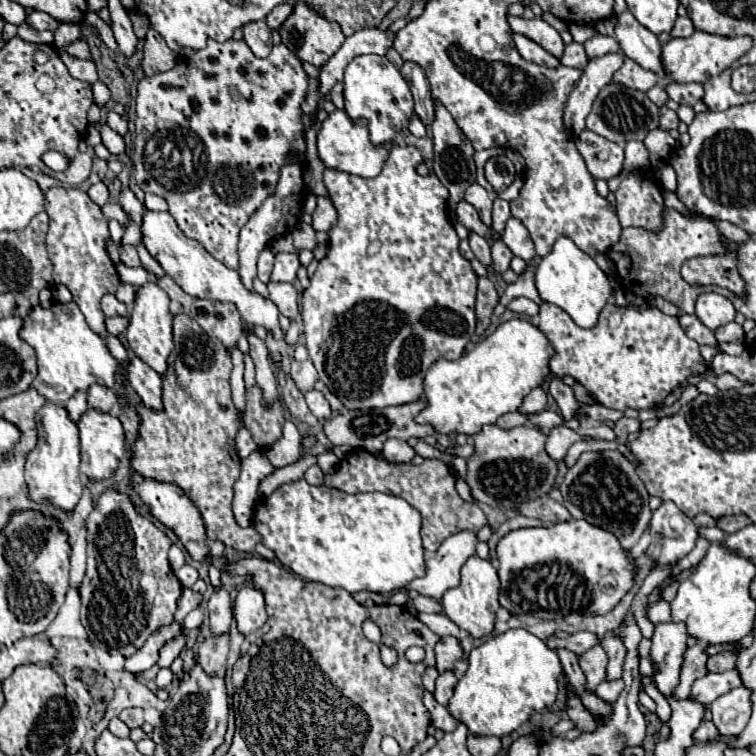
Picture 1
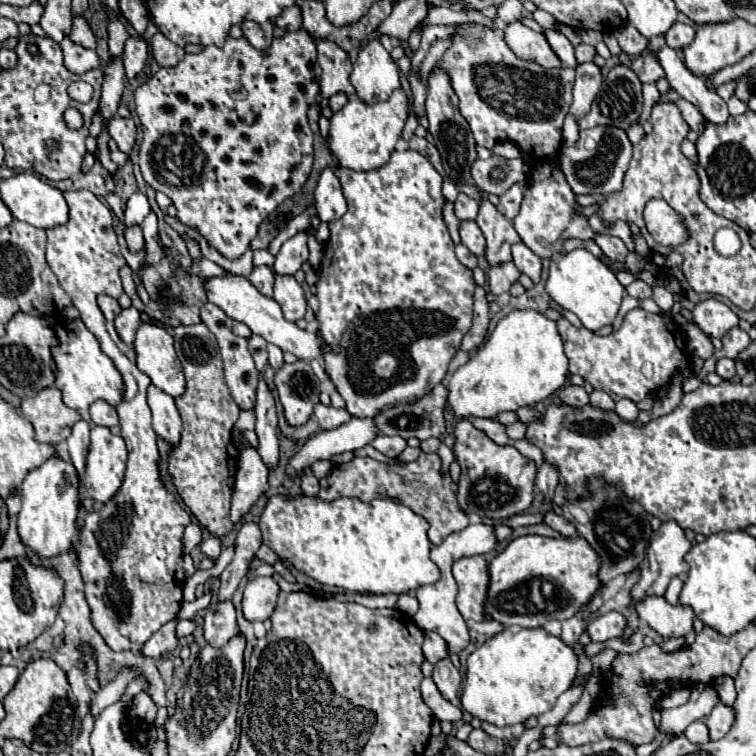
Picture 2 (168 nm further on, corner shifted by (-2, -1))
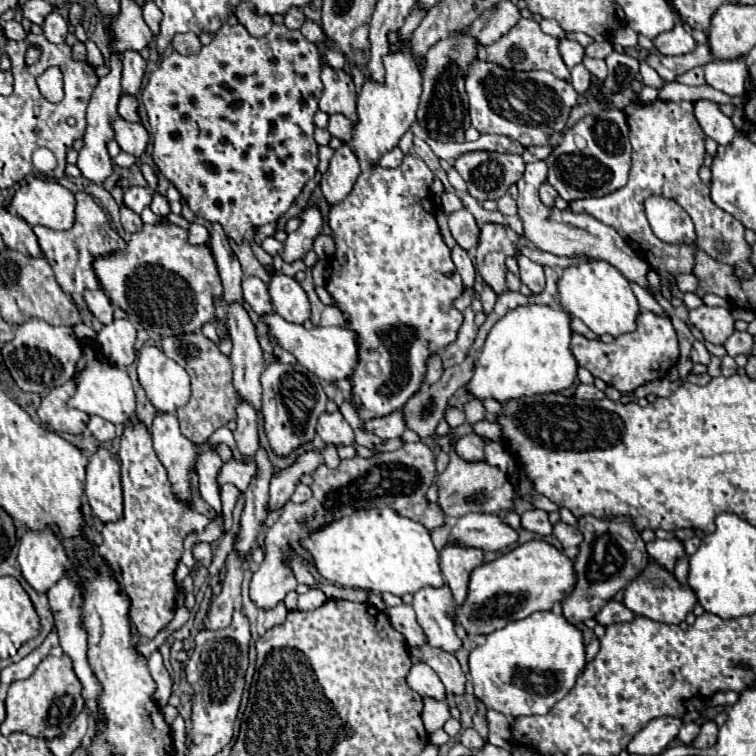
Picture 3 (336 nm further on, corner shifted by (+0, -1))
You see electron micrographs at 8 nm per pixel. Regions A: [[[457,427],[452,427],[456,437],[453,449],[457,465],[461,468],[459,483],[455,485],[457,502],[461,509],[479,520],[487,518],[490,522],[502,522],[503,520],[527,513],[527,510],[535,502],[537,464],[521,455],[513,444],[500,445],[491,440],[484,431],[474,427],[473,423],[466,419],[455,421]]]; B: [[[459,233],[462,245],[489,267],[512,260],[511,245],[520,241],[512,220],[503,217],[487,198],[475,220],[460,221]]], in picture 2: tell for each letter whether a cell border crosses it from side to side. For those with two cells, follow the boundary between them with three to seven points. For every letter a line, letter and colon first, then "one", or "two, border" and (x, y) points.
A: one
B: two, border (473, 220), (476, 222), (485, 240), (484, 258)

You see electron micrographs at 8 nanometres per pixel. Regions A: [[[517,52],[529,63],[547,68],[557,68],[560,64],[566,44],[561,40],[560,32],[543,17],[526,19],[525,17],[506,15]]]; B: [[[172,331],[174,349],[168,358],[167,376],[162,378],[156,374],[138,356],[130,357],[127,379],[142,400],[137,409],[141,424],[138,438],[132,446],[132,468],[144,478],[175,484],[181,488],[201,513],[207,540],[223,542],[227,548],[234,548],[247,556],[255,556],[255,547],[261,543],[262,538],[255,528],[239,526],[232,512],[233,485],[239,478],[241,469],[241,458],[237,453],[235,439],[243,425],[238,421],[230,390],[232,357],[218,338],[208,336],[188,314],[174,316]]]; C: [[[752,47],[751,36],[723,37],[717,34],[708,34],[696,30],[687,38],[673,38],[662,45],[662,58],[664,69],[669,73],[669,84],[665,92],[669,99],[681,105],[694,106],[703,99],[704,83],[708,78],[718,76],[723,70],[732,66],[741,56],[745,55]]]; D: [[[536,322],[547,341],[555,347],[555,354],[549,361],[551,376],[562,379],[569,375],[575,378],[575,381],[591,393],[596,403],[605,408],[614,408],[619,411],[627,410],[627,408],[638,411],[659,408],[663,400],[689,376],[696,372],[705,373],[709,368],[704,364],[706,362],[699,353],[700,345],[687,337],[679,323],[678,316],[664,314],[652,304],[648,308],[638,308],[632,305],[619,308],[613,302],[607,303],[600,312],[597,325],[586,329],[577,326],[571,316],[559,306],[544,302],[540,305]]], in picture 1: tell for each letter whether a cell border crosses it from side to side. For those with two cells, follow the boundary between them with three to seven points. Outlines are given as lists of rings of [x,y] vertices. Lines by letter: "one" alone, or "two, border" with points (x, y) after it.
A: two, border (514, 32), (517, 31), (530, 37), (559, 59)
B: two, border (163, 378), (161, 391), (163, 409), (153, 410), (146, 407), (142, 402)
C: two, border (671, 81), (698, 81), (703, 83)
D: one

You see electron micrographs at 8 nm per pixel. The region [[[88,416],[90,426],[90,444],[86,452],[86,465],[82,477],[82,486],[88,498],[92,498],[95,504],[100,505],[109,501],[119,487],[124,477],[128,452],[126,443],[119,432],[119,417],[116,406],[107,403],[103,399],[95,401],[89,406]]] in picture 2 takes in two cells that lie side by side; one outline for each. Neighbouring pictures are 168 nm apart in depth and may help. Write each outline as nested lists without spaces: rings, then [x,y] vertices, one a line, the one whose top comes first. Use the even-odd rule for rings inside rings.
[[[99,399],[89,406],[88,416],[91,424],[119,429],[120,424],[116,406],[103,399]]]
[[[91,424],[90,444],[89,450],[86,452],[82,486],[84,486],[86,496],[92,498],[95,504],[103,504],[117,493],[124,477],[127,458],[126,443],[123,437],[121,437],[119,429]]]

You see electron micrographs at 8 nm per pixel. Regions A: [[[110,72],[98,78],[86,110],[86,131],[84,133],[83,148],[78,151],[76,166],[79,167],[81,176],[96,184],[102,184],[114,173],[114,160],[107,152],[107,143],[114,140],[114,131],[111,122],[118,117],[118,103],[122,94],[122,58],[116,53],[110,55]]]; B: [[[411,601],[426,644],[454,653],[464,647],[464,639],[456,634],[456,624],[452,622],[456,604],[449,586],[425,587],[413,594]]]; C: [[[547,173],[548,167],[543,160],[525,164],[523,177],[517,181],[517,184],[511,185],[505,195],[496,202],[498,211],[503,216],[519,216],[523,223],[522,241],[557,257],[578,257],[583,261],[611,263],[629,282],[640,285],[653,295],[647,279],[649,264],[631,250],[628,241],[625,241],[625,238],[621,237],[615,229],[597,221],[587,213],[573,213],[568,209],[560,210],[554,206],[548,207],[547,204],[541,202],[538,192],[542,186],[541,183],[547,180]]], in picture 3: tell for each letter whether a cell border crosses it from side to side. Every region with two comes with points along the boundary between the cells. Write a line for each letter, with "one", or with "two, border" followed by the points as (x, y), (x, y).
A: one
B: one
C: two, border (516, 184), (516, 199), (517, 214)

